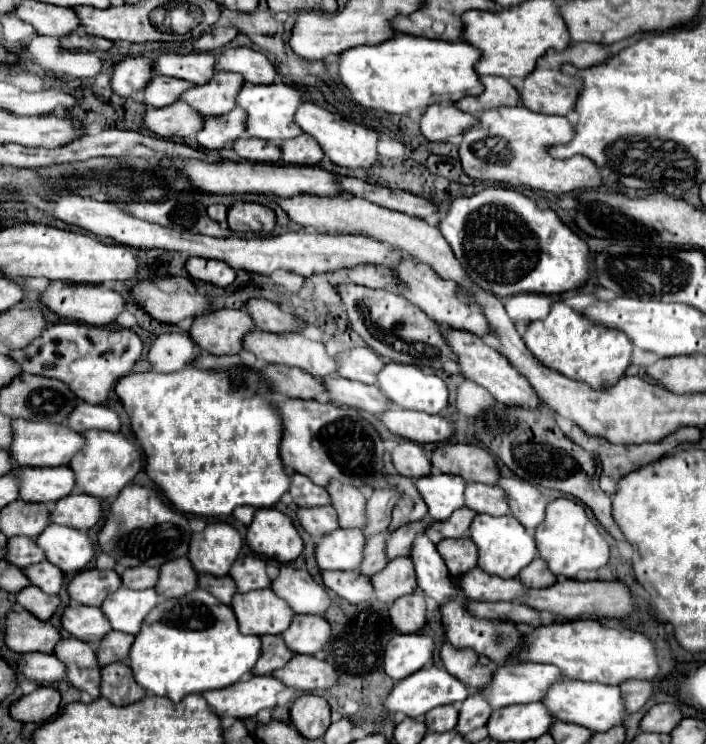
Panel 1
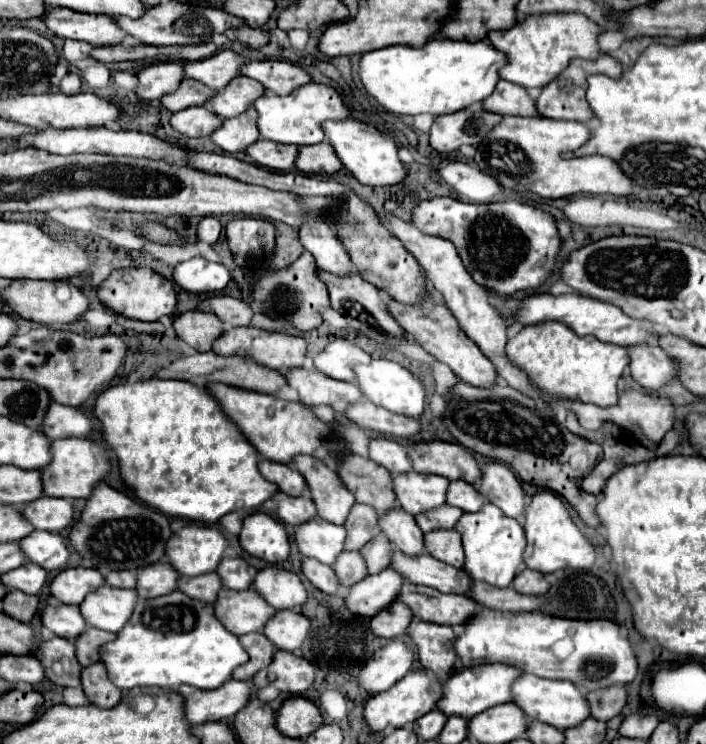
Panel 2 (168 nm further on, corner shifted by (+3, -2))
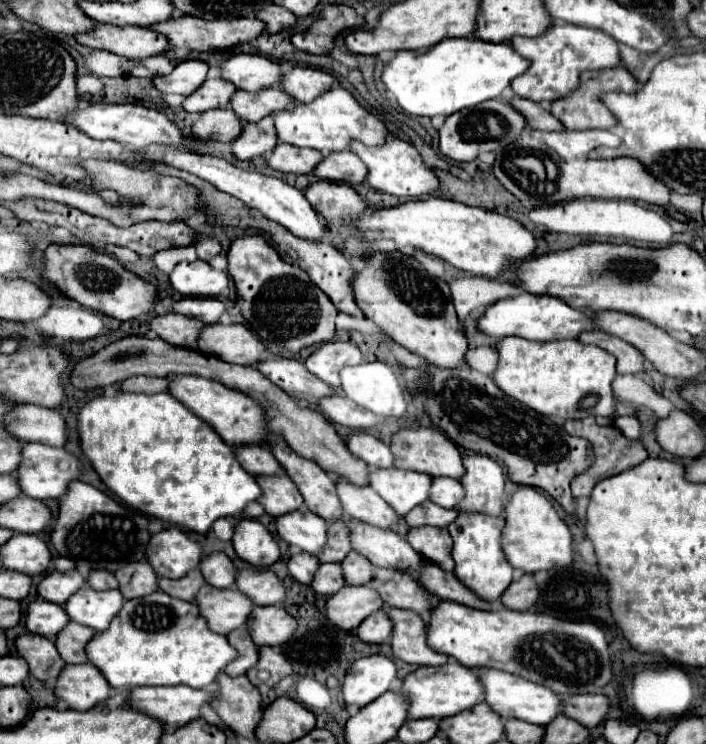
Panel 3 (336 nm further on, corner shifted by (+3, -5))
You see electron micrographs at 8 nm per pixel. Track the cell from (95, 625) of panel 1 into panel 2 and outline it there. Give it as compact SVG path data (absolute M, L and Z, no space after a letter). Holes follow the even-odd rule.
M48 604L42 612L42 624L56 636L70 642L74 642L86 630L86 620L80 608L70 604Z

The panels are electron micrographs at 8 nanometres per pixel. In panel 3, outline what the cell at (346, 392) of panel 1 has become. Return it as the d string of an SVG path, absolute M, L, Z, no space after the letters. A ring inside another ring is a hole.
M262 359L260 363L254 363L254 369L258 369L264 377L268 377L276 387L280 387L290 397L316 403L318 399L332 395L332 387L326 387L320 379L314 379L310 371L306 371L304 363L296 359Z

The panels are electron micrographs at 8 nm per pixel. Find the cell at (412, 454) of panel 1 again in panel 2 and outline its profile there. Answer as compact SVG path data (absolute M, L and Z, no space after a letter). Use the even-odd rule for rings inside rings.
M372 438L370 442L370 458L384 466L388 472L392 474L404 474L404 472L410 472L412 470L412 462L410 462L410 456L408 456L408 450L390 440L390 438Z

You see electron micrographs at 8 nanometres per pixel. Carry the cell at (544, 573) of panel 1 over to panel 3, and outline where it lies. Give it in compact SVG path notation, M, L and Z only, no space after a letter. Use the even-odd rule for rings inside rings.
M522 575L520 581L510 583L510 587L502 593L500 603L506 609L526 611L536 603L536 599L538 599L538 587L536 587L534 579L530 575Z

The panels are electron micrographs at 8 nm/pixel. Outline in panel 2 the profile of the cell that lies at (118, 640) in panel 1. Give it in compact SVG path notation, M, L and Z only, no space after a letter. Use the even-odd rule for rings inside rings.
M86 628L86 636L80 636L76 640L76 656L82 666L90 666L94 662L100 662L100 648L108 642L116 640L116 634L102 632L98 628Z

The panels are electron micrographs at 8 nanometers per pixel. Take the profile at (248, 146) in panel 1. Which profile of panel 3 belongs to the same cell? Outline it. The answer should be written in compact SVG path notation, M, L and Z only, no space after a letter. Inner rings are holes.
M280 143L268 157L268 163L272 169L282 173L294 173L294 175L312 173L320 161L322 161L320 151L302 149L302 147L294 147L286 143Z

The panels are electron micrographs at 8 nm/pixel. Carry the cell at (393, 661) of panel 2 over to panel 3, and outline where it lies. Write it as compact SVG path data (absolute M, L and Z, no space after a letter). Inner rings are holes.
M370 655L352 663L342 683L342 703L366 707L386 693L396 679L396 665L390 657Z

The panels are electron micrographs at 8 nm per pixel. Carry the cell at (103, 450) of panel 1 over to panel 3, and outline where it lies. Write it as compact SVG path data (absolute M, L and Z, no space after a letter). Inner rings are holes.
M24 443L22 463L14 471L20 491L32 499L58 499L66 493L70 481L80 477L80 463L64 447L46 447L42 443Z

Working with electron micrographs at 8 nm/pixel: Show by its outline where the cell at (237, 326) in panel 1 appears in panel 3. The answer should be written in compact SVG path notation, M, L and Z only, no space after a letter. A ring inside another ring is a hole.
M168 313L162 317L154 317L148 321L148 327L168 343L174 343L178 347L190 347L196 349L198 331L204 323L198 323L198 319L190 319L178 313Z

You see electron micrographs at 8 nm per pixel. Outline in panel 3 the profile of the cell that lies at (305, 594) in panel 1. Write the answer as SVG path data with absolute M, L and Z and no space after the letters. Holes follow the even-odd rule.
M242 569L238 571L234 585L248 595L254 605L278 605L286 599L286 589L270 569Z

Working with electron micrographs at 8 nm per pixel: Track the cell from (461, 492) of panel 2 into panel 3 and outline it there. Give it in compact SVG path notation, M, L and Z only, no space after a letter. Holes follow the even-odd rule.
M434 477L428 499L444 509L452 509L458 505L458 499L462 499L462 485L458 479Z

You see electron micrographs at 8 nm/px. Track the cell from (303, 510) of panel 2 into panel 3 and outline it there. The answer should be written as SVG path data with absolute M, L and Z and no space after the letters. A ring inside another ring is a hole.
M282 473L282 475L256 475L254 477L258 485L262 487L262 495L258 503L264 505L266 513L272 517L284 515L290 511L298 511L304 507L304 499L294 485L294 481Z

